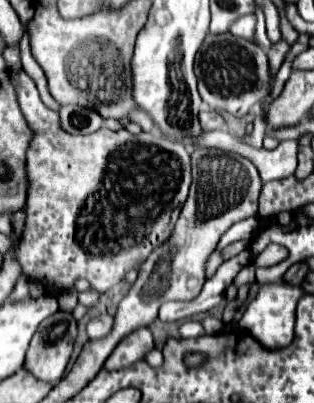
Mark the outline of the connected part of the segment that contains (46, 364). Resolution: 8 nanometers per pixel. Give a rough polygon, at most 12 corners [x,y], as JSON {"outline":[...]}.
{"outline":[[57,310],[31,340],[25,368],[59,382],[77,338],[77,320]]}

